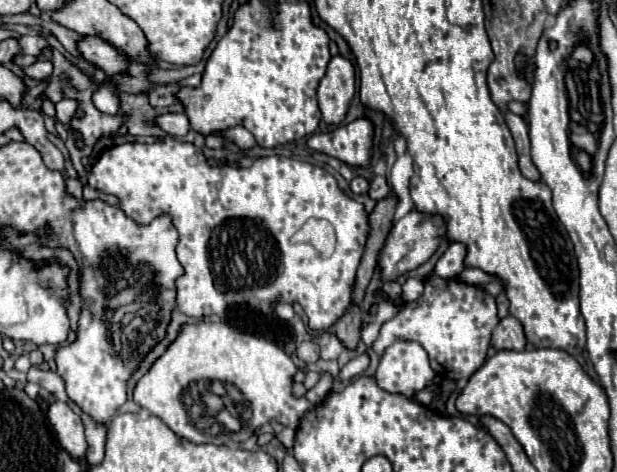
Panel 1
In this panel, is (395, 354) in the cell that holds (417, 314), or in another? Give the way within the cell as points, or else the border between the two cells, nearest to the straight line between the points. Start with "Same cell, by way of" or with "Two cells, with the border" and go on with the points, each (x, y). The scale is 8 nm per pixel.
Two cells, with the border (380, 357), (383, 356), (385, 350), (391, 344), (396, 342), (418, 342), (427, 351), (431, 368), (433, 368), (436, 375)

